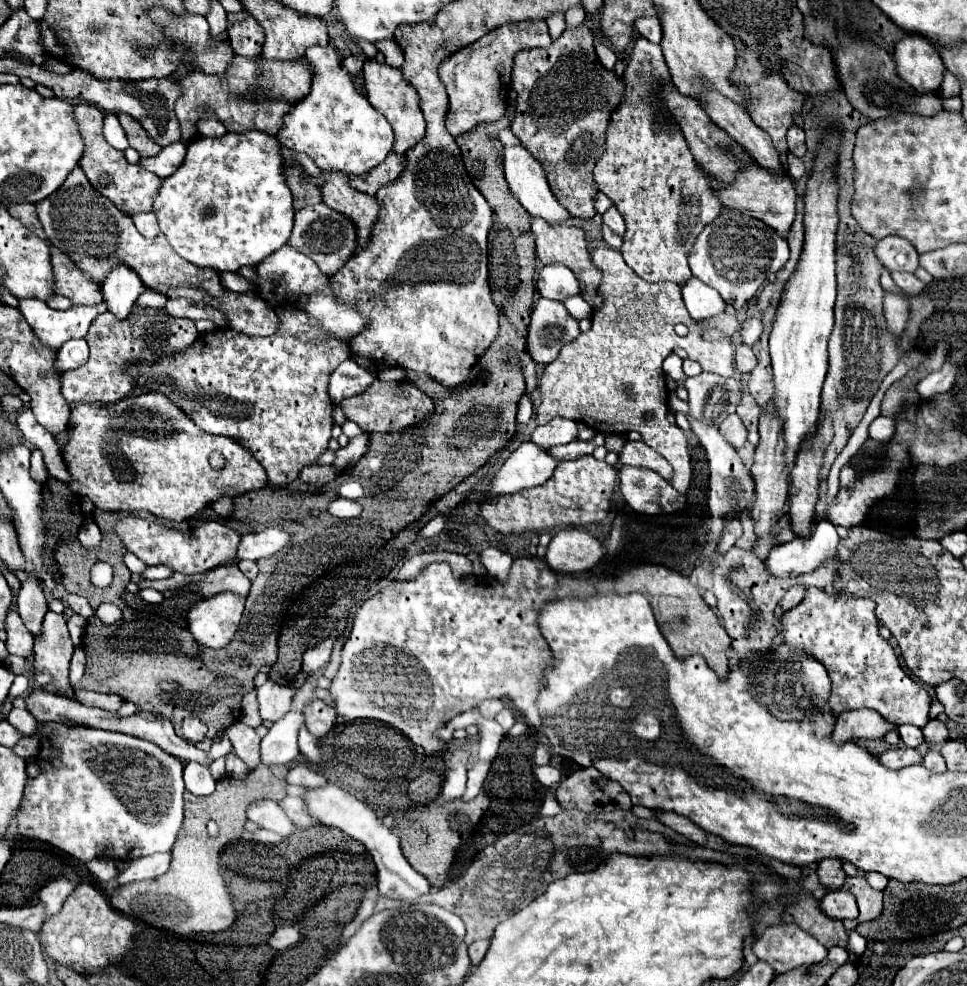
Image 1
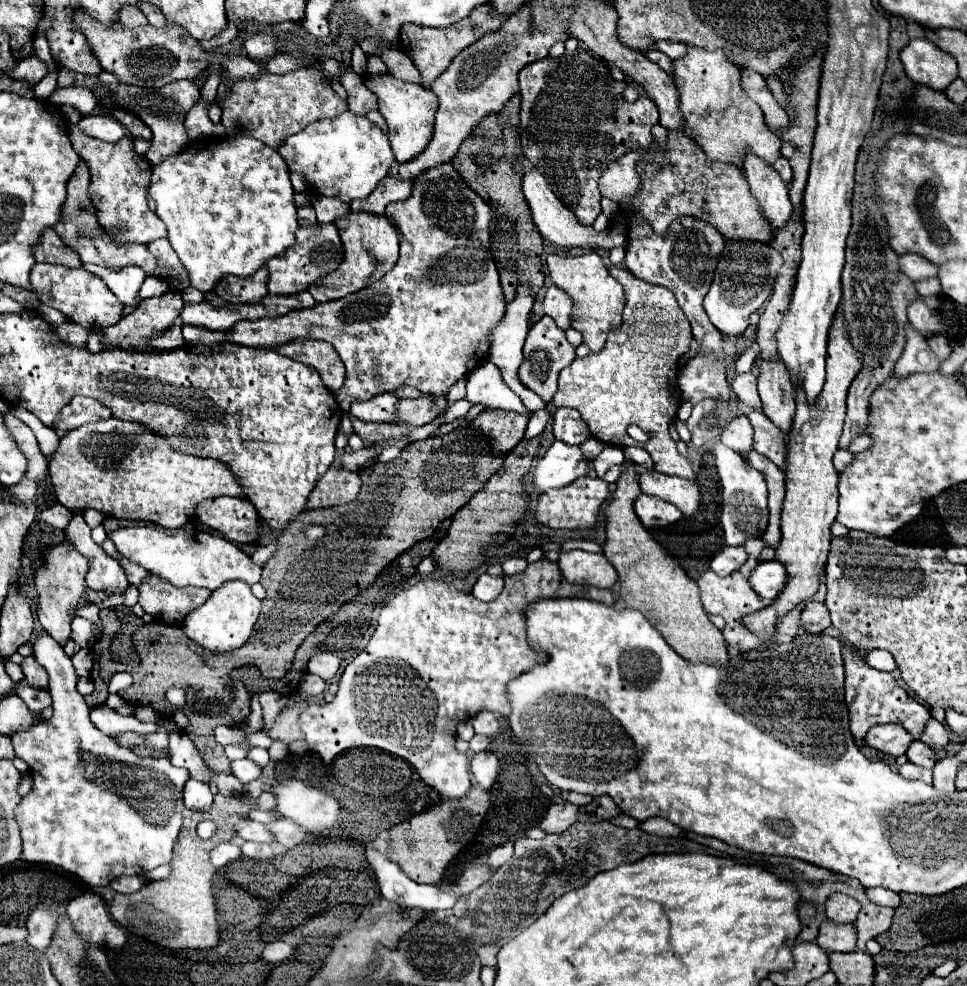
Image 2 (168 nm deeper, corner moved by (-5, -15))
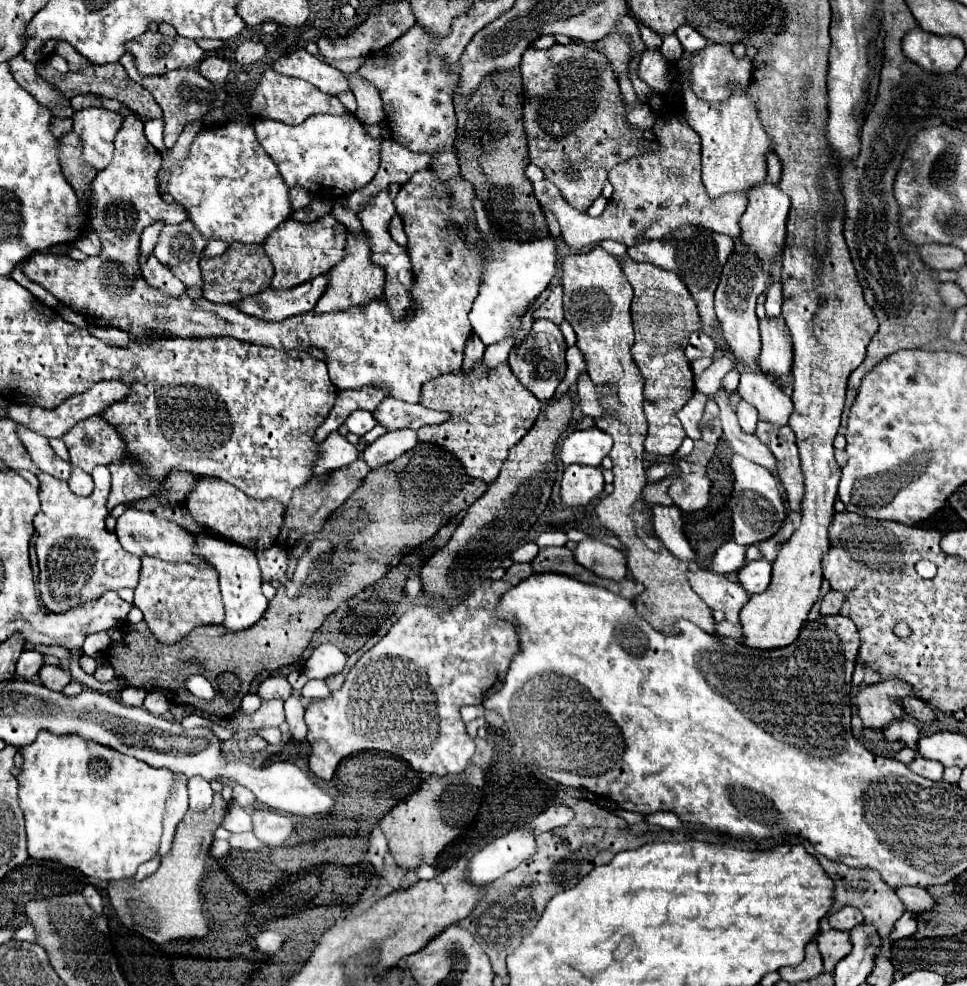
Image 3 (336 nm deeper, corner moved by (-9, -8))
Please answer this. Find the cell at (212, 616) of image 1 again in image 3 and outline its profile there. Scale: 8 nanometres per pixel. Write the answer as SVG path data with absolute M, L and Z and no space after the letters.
M196 535L196 553L200 557L204 557L206 561L212 561L212 565L220 573L220 593L222 593L222 601L224 601L224 609L226 609L222 627L228 633L236 633L236 631L244 631L244 629L252 627L264 615L266 605L268 605L268 601L260 589L262 577L260 577L260 567L258 567L254 551L244 549L242 545L236 545L236 543L216 539L216 537Z

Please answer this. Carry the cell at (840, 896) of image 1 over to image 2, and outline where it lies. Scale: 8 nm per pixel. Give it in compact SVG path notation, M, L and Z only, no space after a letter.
M824 920L820 924L820 934L816 944L824 952L854 952L856 950L856 930L852 924L832 924Z

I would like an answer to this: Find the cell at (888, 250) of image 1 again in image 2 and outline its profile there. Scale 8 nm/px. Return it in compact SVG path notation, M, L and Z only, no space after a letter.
M904 254L904 256L900 256L900 268L914 282L924 280L924 278L932 278L932 276L938 274L938 266L932 264L930 260L926 260L920 254Z

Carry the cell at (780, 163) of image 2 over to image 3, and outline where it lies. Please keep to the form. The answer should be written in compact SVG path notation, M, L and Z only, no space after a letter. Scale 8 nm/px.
M768 153L768 181L772 183L778 183L782 177L782 163L780 159L776 157L776 153Z

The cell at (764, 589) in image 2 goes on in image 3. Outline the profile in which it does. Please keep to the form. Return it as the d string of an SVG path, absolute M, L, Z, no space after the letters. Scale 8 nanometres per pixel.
M766 559L760 561L750 561L738 571L738 581L744 585L748 593L762 593L770 585L770 569L772 563Z

